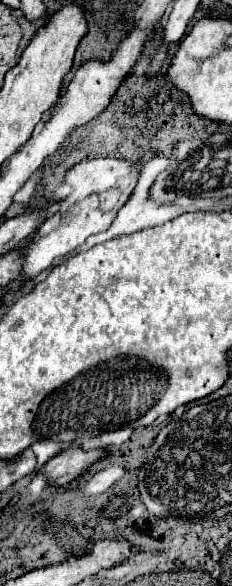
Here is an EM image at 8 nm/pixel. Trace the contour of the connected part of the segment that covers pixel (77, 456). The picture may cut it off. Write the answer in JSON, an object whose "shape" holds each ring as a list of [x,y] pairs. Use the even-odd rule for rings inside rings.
{"shape":[[[69,448],[59,456],[55,456],[53,460],[49,460],[39,472],[47,476],[47,482],[51,486],[65,486],[99,458],[103,458],[103,450],[85,452],[79,448]]]}

